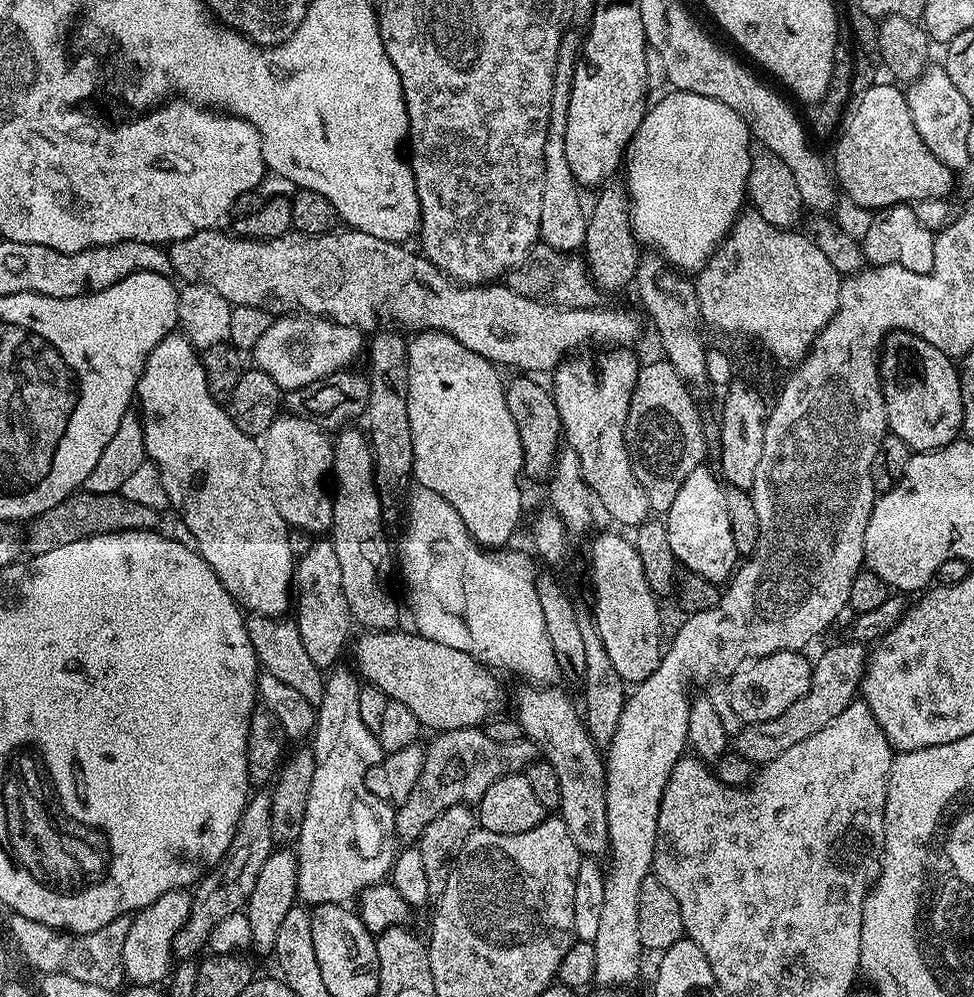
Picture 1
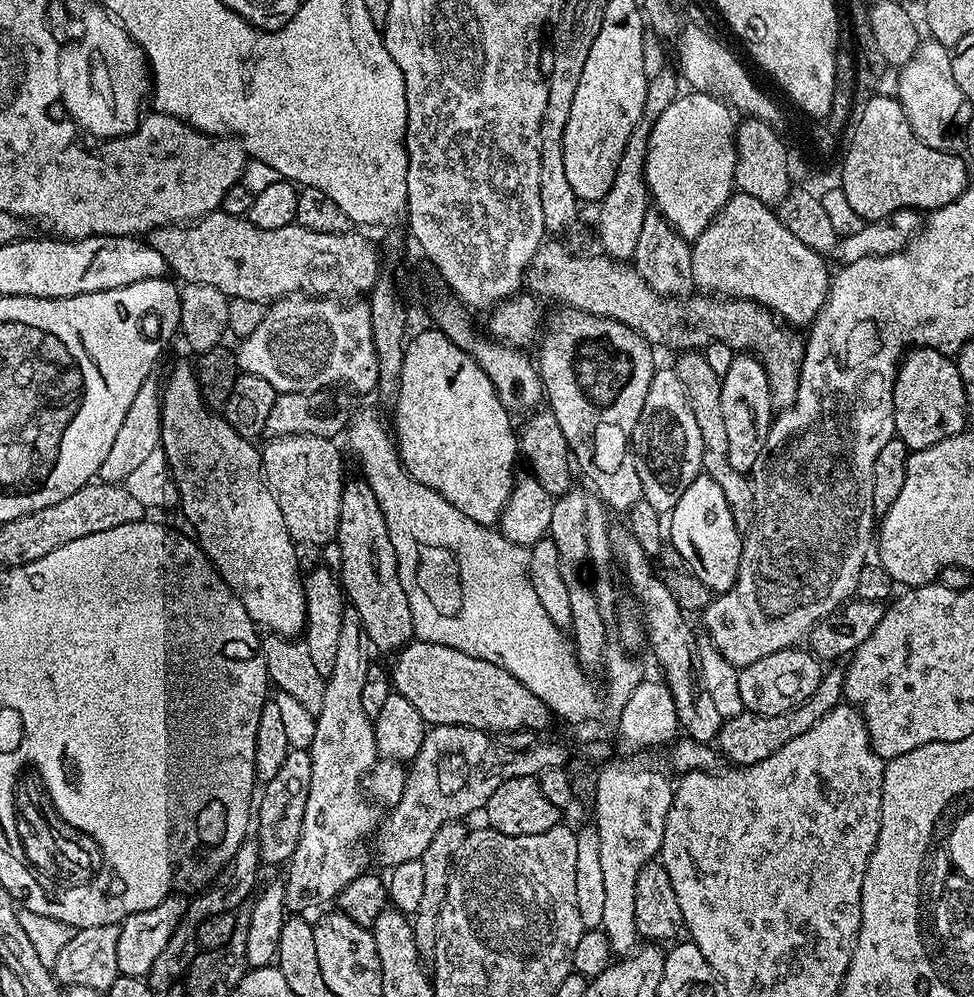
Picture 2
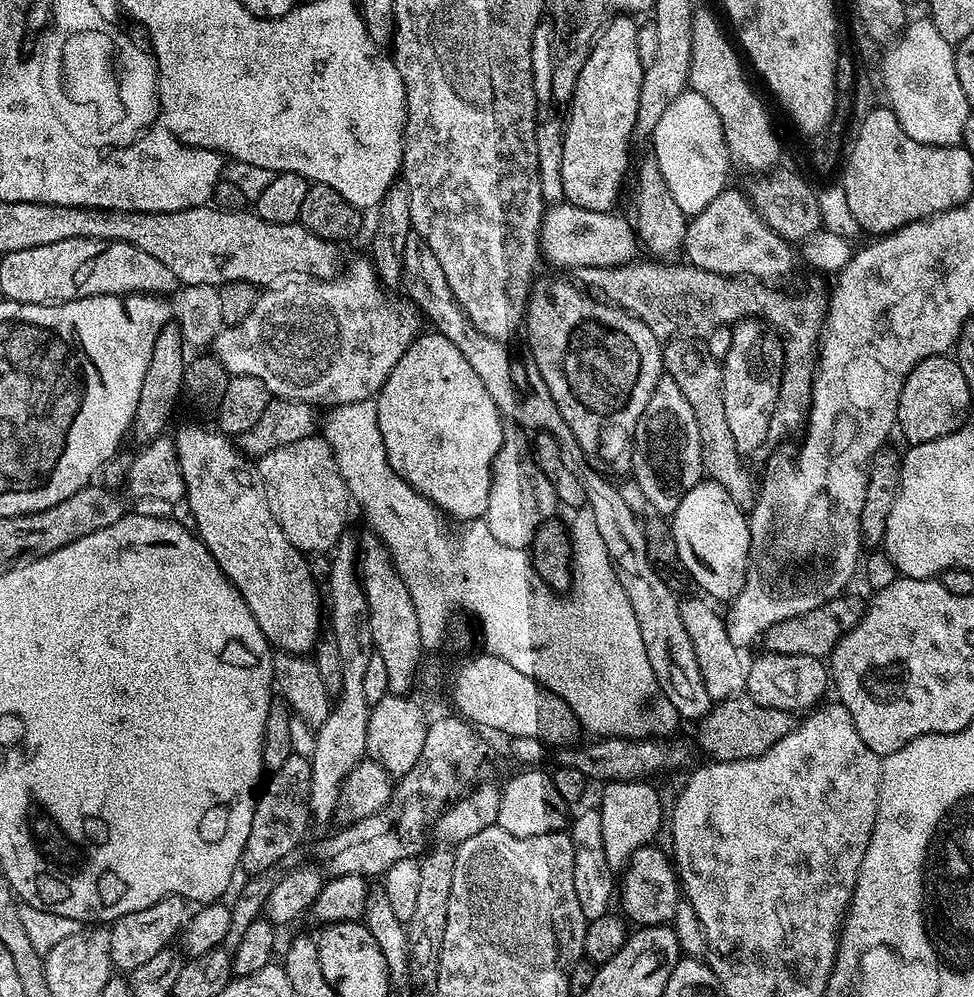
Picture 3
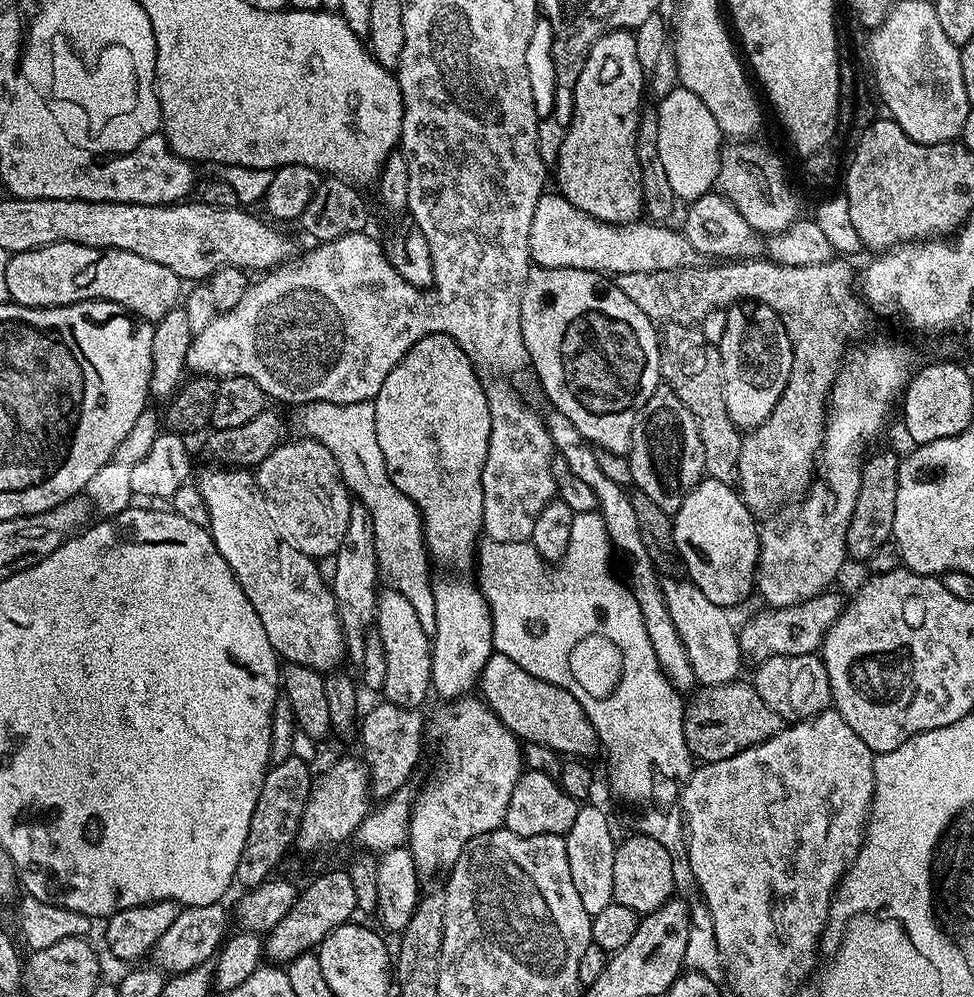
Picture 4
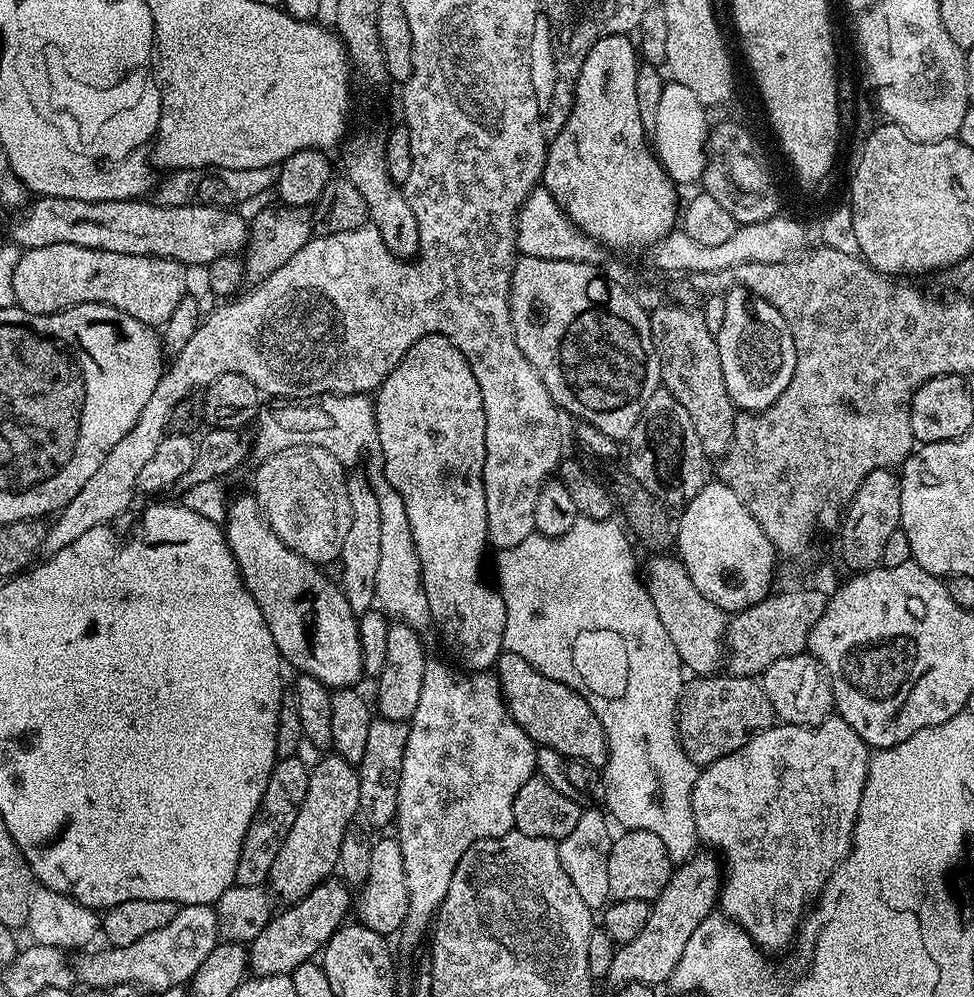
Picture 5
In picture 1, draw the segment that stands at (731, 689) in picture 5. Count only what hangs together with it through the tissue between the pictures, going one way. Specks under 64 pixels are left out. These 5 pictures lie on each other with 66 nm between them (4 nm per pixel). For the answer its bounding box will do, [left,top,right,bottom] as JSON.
[734,642,869,766]

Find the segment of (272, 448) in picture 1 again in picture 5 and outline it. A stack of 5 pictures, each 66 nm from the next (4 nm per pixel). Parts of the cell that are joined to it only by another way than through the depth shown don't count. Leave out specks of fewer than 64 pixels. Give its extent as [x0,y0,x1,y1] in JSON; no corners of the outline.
[254,446,350,566]

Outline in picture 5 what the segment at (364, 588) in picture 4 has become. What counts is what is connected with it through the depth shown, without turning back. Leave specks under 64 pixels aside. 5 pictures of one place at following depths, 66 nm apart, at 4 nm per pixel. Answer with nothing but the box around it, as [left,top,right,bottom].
[340,472,382,613]

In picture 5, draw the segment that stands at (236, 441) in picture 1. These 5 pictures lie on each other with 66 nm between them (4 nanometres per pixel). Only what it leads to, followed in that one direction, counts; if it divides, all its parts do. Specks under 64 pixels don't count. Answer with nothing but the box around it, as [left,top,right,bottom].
[226,495,364,690]

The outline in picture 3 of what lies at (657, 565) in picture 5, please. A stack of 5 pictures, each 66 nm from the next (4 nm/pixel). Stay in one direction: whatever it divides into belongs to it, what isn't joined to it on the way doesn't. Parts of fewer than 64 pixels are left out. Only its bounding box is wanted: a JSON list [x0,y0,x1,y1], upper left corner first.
[680,599,747,702]

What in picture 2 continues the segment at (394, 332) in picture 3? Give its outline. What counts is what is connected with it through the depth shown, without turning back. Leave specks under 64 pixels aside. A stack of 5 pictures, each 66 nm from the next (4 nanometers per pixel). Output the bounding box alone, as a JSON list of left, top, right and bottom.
[234,294,378,394]

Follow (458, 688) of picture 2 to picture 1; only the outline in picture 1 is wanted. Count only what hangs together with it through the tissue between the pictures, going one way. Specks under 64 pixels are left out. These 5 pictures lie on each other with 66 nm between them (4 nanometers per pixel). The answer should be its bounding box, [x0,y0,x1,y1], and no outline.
[354,630,504,734]

